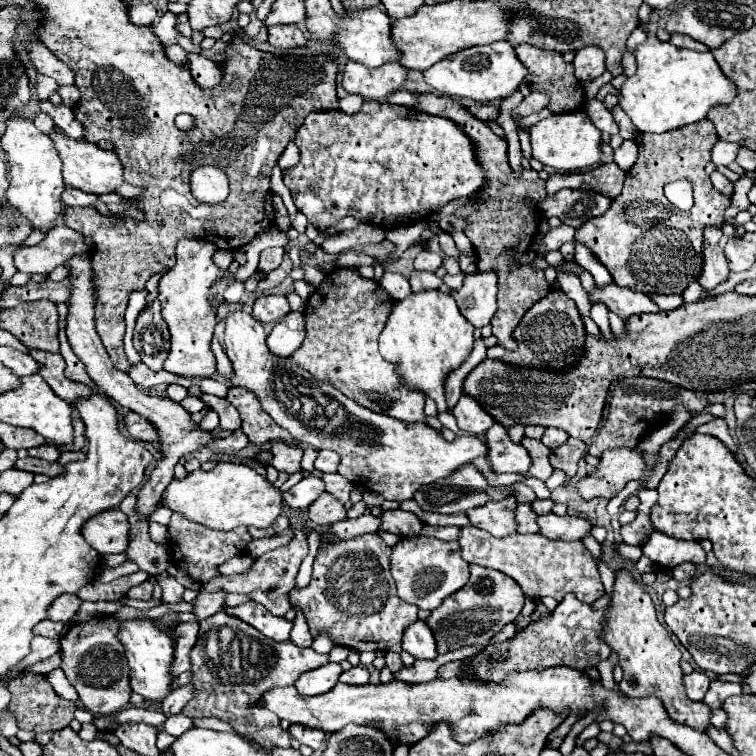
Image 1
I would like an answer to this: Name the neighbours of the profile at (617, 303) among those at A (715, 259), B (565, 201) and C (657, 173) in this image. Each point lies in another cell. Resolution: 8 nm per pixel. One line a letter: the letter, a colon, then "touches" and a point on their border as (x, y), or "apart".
A: apart
B: apart
C: touches (630, 288)

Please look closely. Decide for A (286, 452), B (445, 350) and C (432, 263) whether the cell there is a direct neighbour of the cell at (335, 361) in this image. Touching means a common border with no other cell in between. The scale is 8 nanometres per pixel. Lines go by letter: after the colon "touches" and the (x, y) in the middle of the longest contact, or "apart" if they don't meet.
A: apart
B: touches (390, 362)
C: apart

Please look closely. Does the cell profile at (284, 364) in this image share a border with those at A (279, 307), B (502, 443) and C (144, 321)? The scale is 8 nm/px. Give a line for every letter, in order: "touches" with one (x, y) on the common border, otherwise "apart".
A: touches (256, 318)
B: touches (487, 445)
C: apart

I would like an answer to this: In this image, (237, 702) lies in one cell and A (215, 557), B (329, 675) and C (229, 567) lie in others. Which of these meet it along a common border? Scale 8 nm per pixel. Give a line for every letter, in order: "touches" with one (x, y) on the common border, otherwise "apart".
A: apart
B: touches (310, 670)
C: apart

